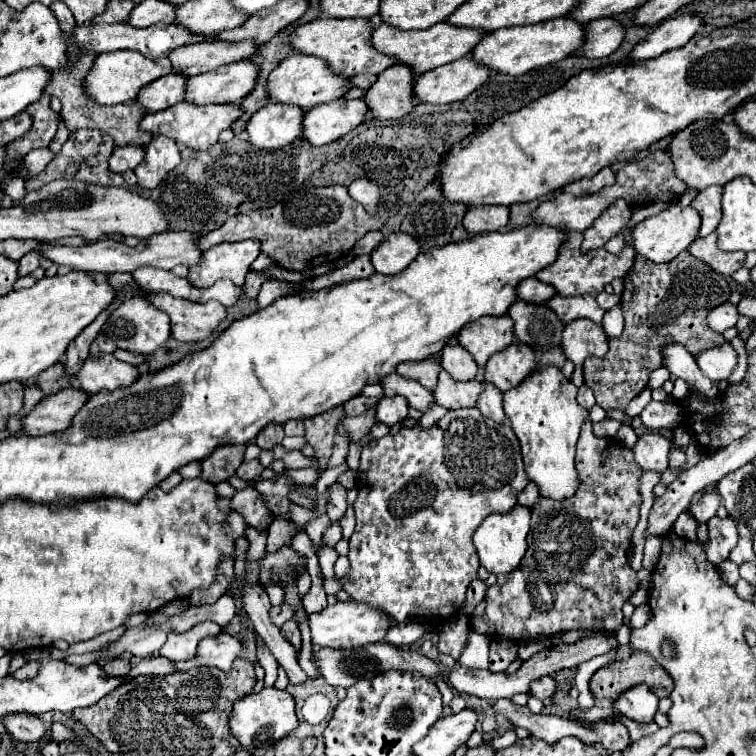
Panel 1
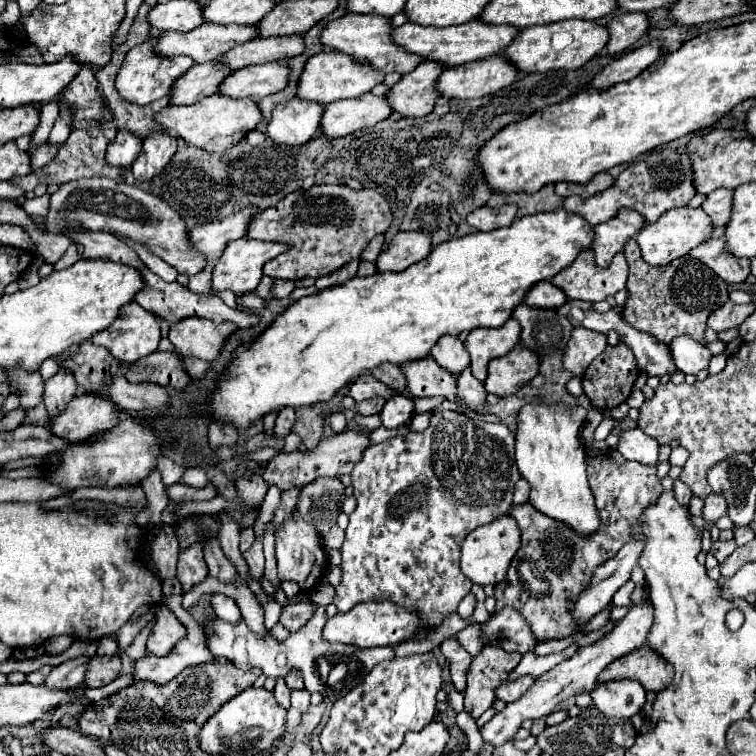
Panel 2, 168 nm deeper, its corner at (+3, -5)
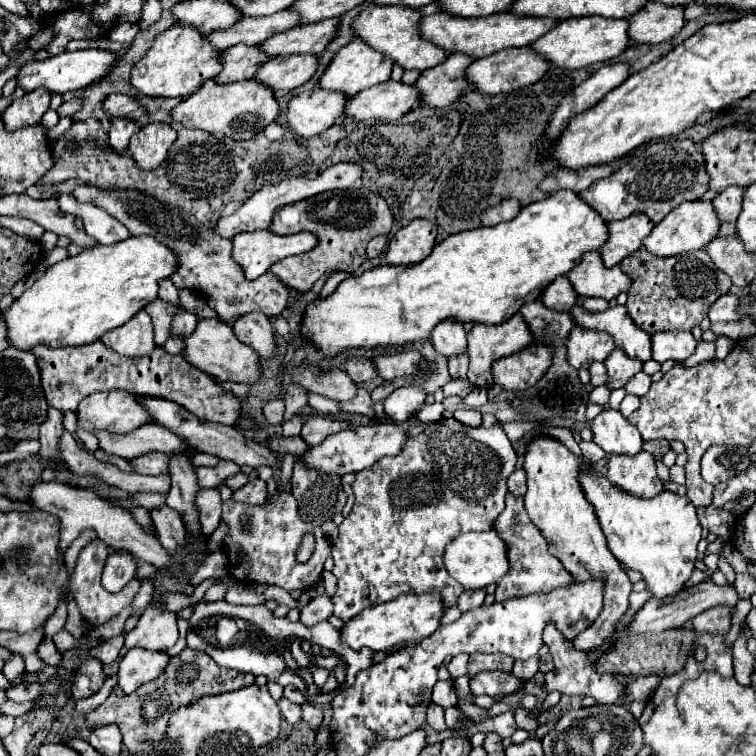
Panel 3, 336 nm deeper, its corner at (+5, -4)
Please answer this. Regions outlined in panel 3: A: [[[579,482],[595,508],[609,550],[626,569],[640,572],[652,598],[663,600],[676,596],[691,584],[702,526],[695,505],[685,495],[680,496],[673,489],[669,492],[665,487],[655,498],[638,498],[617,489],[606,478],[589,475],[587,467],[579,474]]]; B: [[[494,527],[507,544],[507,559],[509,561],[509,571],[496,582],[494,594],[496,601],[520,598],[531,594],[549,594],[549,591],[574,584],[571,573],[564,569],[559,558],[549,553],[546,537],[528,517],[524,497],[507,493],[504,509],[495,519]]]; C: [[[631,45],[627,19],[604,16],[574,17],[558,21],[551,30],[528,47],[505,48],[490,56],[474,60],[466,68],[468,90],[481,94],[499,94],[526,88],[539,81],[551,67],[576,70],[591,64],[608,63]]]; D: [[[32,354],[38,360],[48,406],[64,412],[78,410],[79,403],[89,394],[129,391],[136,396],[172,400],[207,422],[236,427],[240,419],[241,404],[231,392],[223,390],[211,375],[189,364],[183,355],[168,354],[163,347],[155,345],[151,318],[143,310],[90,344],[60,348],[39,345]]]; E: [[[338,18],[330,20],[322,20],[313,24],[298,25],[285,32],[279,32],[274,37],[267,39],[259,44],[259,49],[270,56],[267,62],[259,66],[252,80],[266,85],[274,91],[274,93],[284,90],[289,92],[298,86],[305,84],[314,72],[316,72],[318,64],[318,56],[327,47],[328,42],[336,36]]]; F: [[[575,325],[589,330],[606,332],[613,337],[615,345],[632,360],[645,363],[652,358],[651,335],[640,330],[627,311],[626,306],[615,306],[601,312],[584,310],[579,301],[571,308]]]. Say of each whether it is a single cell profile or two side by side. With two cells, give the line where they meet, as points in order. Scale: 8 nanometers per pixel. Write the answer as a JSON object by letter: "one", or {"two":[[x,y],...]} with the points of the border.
{"A":"one","B":"one","C":{"two":[[527,47],[532,48],[541,55],[551,66]]},"D":{"two":[[99,339],[116,353],[126,357],[141,357],[150,353],[156,346]]},"E":{"two":[[316,55],[311,53],[293,53],[270,57]]},"F":"one"}

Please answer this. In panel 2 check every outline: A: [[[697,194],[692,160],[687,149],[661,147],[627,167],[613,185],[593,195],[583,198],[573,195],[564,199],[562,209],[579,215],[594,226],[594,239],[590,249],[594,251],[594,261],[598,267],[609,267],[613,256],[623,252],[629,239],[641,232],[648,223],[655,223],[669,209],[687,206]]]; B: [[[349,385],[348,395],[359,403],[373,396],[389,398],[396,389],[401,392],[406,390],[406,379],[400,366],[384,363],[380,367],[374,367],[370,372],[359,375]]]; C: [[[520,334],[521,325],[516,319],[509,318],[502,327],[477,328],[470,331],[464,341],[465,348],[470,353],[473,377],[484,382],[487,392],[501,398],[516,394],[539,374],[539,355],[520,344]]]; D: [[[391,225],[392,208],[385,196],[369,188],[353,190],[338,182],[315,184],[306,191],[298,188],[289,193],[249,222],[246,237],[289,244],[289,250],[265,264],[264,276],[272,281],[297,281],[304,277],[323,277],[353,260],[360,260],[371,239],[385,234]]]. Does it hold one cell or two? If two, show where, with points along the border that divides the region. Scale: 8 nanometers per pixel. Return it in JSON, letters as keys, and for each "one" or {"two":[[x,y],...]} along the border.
{"A":{"two":[[646,223],[645,219],[636,210],[623,207],[611,219],[604,220],[594,226]]},"B":{"two":[[370,372],[376,380],[393,390]]},"C":{"two":[[519,344],[517,343],[504,354],[496,356],[487,364],[484,382]]},"D":"one"}

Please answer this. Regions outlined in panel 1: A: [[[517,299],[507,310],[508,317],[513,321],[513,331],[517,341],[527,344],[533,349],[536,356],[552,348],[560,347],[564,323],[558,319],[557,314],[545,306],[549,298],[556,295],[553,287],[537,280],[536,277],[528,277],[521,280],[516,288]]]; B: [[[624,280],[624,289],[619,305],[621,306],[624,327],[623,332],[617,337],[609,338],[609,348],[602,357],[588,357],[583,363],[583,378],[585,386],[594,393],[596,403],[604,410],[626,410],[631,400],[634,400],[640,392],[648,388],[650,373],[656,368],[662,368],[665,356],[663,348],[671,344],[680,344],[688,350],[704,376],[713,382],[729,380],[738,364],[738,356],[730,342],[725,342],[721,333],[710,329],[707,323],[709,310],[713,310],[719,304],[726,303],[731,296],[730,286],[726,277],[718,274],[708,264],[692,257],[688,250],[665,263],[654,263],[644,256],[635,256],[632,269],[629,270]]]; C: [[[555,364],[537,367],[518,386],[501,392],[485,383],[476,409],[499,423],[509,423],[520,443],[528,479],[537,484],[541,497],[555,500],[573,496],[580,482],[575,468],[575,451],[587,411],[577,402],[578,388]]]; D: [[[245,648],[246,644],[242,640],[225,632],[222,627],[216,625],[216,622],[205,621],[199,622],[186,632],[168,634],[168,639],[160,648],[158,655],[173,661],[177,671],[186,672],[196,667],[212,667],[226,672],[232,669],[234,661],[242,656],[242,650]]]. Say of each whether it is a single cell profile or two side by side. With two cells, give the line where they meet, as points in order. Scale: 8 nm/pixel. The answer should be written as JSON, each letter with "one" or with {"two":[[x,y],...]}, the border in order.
{"A":{"two":[[517,299],[519,298],[530,303],[544,304]]},"B":{"two":[[724,342],[716,347],[707,348],[695,357]]},"C":{"two":[[503,393],[502,409],[507,420]]},"D":{"two":[[223,631],[214,636],[206,637],[198,645],[198,650],[193,657],[173,662]]}}

